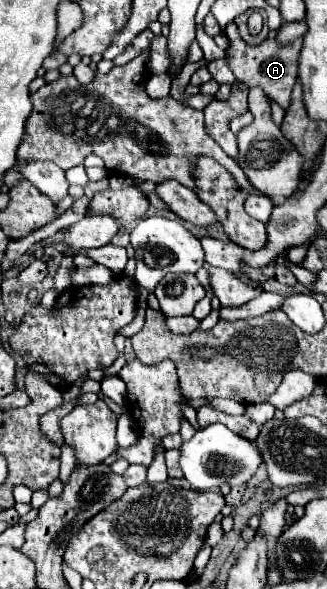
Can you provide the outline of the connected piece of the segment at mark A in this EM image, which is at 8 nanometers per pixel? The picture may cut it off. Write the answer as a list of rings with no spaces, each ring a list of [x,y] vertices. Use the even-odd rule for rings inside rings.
[[[233,23],[227,25],[227,37],[235,39],[231,43],[231,57],[227,59],[235,79],[245,81],[249,87],[261,87],[271,99],[275,99],[283,109],[287,109],[289,101],[291,101],[293,85],[297,81],[297,57],[299,57],[299,49],[301,49],[301,39],[293,39],[287,45],[279,45],[275,37],[269,37],[259,47],[247,47],[239,39],[237,27]]]

